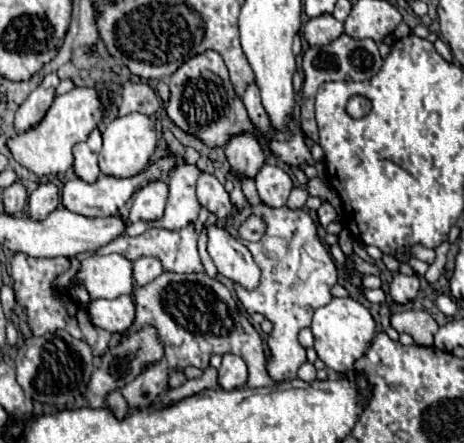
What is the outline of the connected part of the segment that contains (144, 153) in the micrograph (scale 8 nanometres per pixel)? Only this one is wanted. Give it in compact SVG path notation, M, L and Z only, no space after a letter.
M129 113L125 117L115 117L109 125L103 127L103 149L99 153L99 169L103 175L111 175L117 179L133 177L141 173L157 147L157 131L155 123L141 113Z

